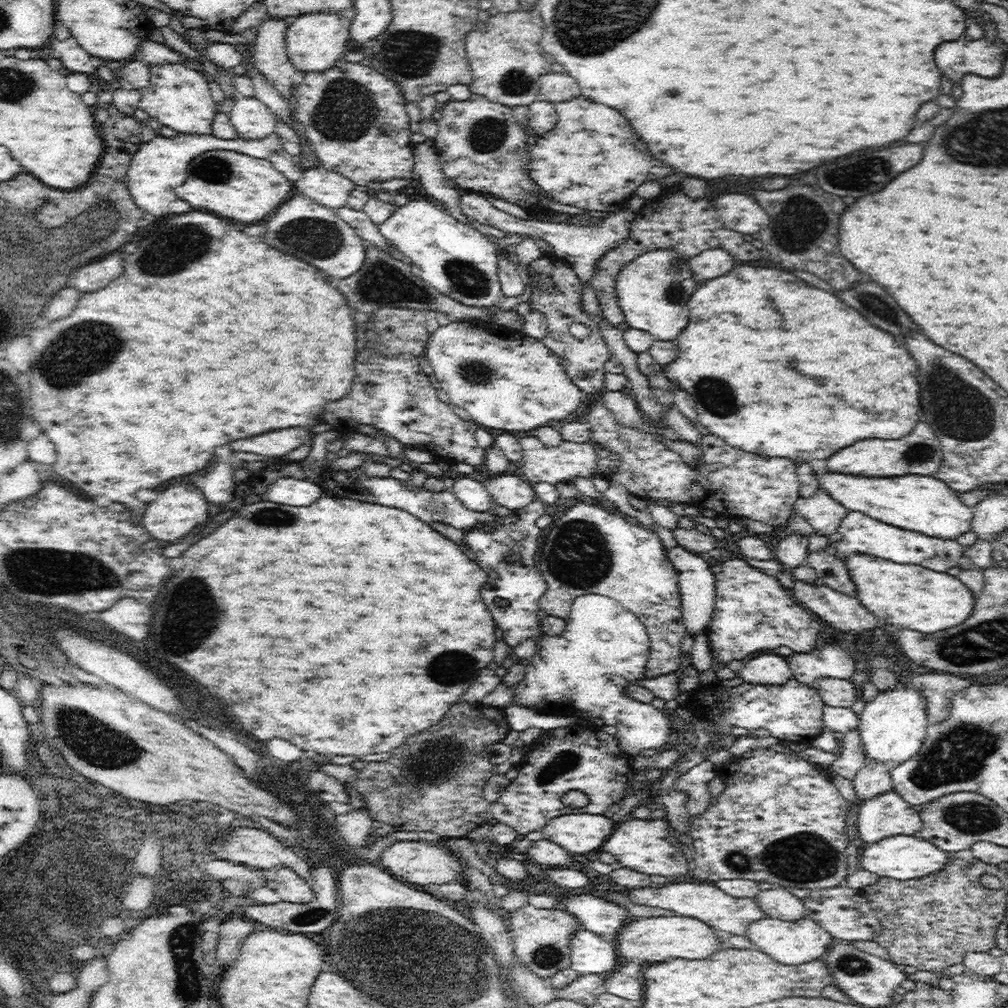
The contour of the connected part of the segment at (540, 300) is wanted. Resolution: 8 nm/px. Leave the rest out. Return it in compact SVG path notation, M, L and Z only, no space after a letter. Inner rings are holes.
M543 255L540 259L534 260L528 266L528 274L539 275L540 273L552 278L554 292L545 292L545 290L532 290L532 295L527 301L531 309L544 313L548 323L548 332L543 343L564 361L564 370L568 378L583 393L594 393L604 387L605 380L605 362L611 357L608 350L606 339L602 336L600 325L592 319L590 313L582 309L582 281L577 277L574 269L568 266L557 256ZM574 322L581 322L590 328L591 333L587 338L578 339L568 332L568 327Z

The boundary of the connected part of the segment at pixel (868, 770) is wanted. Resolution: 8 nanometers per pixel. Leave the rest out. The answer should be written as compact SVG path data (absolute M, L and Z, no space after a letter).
M866 761L852 780L858 800L868 800L892 789L890 766L876 761Z

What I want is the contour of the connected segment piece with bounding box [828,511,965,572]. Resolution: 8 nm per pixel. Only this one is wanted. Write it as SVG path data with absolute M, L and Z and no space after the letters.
M849 511L838 530L834 534L830 534L828 538L830 545L836 548L836 553L844 562L846 562L848 554L872 554L872 556L902 562L902 564L920 564L924 568L938 570L938 572L946 572L948 568L958 566L958 560L964 554L965 549L956 539L928 538L920 532L900 530L900 527L878 522L866 514L856 511Z

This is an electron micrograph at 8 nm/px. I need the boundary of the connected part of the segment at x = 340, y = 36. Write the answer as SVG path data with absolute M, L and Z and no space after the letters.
M312 12L289 20L286 29L287 53L296 70L306 73L319 73L331 69L338 60L347 54L347 42L351 40L351 22L343 14L331 12Z

